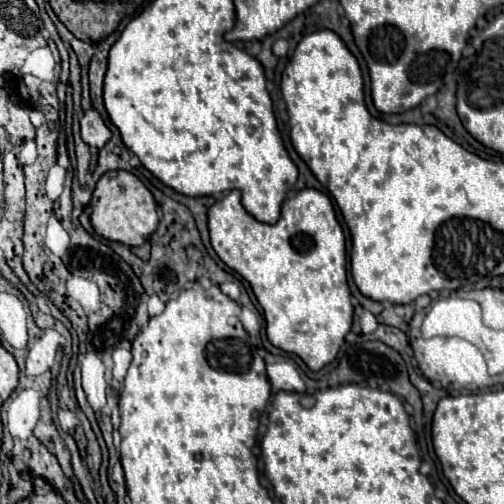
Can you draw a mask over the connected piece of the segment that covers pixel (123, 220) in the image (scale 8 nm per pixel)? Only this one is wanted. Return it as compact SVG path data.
M107 171L99 181L91 197L91 225L97 235L123 243L127 247L143 245L157 229L157 205L149 189L129 171Z

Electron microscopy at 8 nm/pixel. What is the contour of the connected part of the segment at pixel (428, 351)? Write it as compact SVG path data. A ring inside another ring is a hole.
M413 319L411 323L411 333L409 333L409 345L413 349L413 355L417 359L417 365L421 369L421 373L431 381L439 381L445 387L455 383L457 387L451 389L467 389L471 393L481 391L485 387L491 387L495 383L501 383L501 375L497 377L489 377L487 373L487 365L481 357L481 351L477 351L477 347L473 347L471 343L461 343L461 341L445 341L445 339L423 339L419 333L419 319Z

